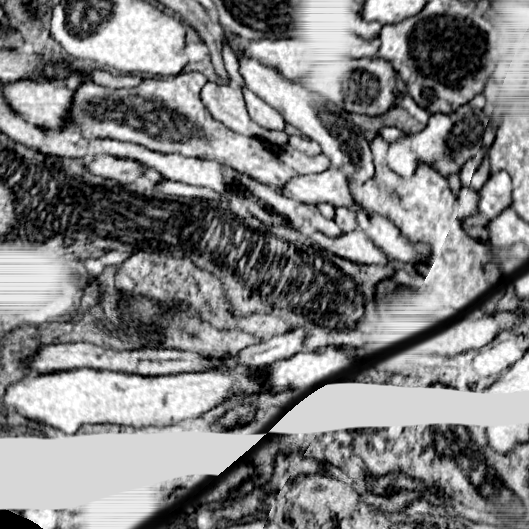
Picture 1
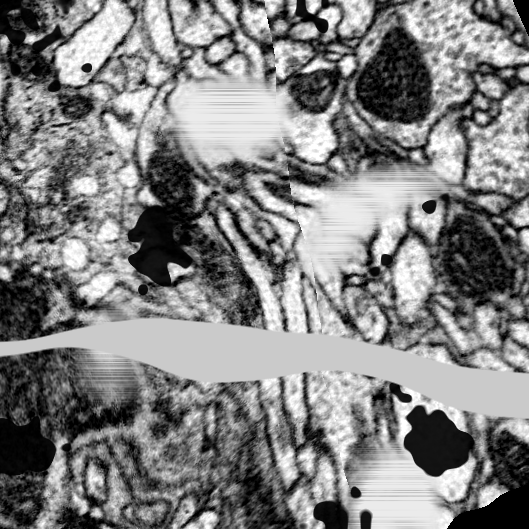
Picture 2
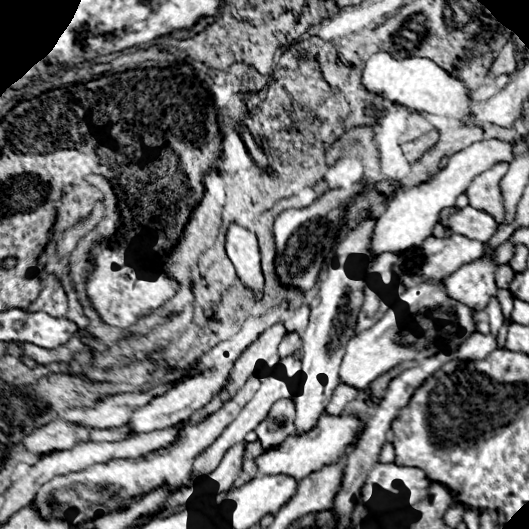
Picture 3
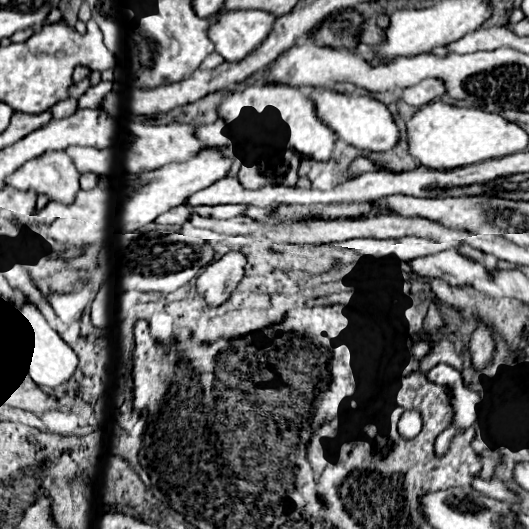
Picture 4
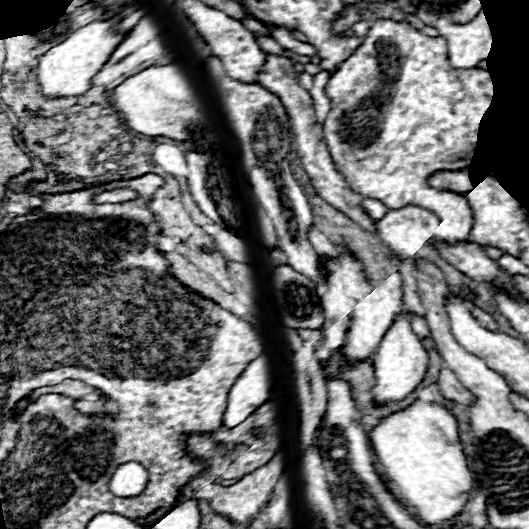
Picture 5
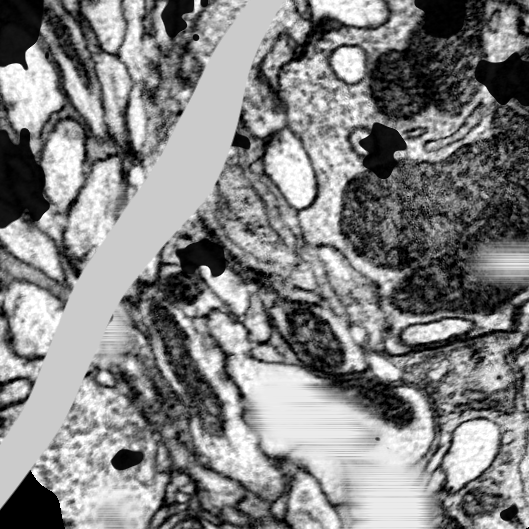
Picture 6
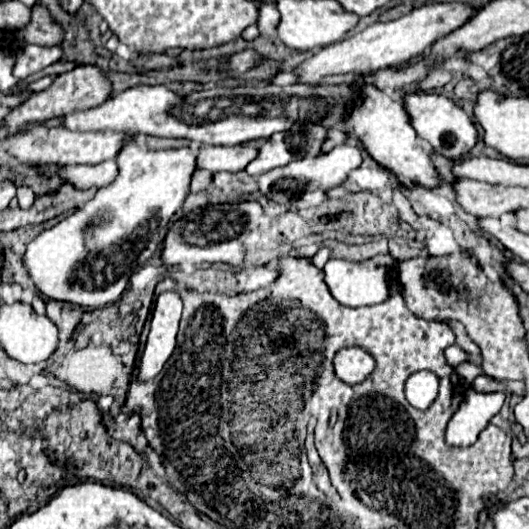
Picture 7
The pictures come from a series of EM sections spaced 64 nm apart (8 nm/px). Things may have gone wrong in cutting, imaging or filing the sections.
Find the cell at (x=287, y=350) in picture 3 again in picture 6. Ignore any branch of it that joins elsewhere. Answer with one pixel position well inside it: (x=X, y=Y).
(x=229, y=286)

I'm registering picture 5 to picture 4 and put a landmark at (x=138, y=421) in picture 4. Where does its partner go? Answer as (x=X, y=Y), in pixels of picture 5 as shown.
(x=53, y=205)

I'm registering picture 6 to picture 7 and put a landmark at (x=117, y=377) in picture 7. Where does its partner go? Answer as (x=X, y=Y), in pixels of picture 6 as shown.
(x=491, y=349)

